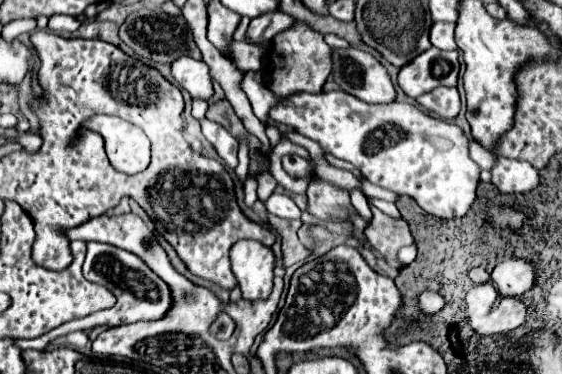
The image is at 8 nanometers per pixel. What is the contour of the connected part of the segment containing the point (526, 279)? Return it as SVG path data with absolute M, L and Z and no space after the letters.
M506 259L496 265L490 277L500 287L500 293L506 297L518 297L526 293L534 283L534 269L522 259Z

